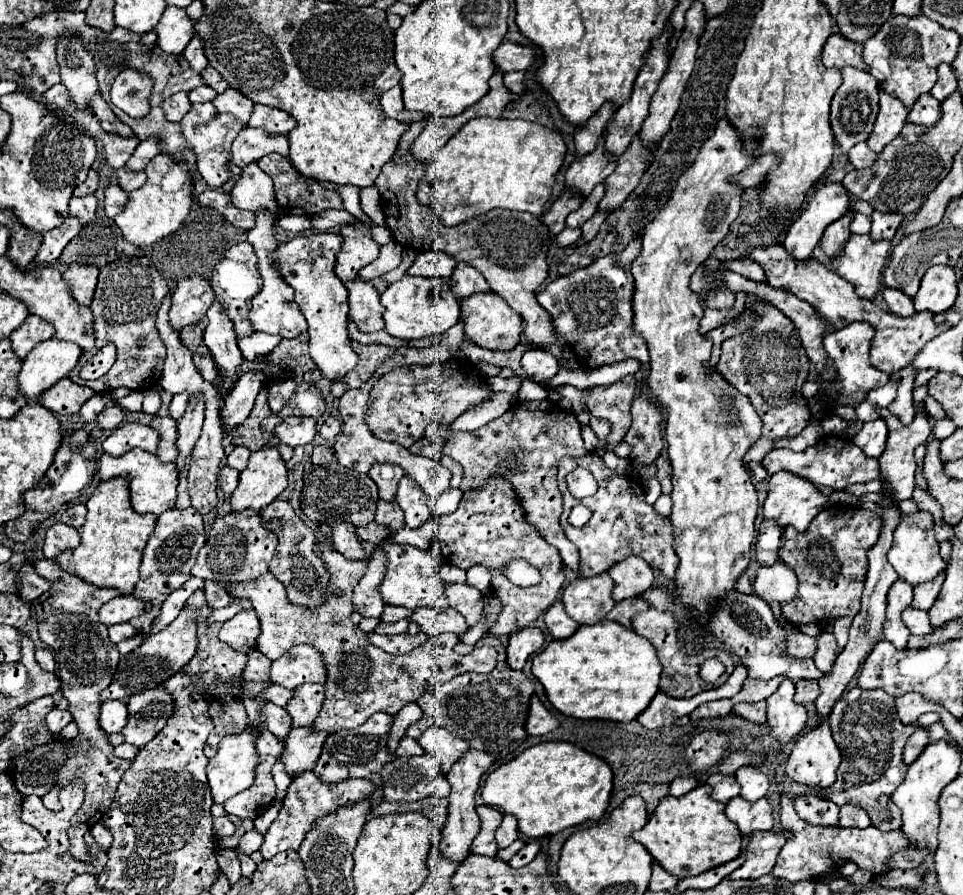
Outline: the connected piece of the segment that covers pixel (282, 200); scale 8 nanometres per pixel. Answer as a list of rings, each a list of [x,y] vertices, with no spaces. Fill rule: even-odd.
[[[269,153],[269,155],[261,157],[261,161],[257,161],[257,165],[273,179],[273,183],[275,183],[275,199],[277,199],[277,205],[279,205],[281,213],[315,215],[315,213],[325,211],[325,209],[343,209],[341,197],[335,191],[325,189],[321,183],[307,183],[305,179],[301,179],[301,175],[293,169],[293,165],[291,165],[291,161],[287,157],[281,157],[277,153]]]

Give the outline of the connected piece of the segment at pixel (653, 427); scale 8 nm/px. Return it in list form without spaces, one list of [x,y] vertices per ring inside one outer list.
[[[635,397],[631,415],[633,423],[625,435],[625,443],[631,445],[629,459],[653,465],[663,449],[659,409],[645,397]]]

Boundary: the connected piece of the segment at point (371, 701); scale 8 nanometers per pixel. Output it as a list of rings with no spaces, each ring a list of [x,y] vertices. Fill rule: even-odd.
[[[319,545],[317,551],[321,553],[331,573],[331,583],[329,583],[331,591],[325,595],[325,603],[317,611],[291,605],[287,601],[283,583],[279,583],[271,573],[251,583],[231,585],[233,595],[241,595],[253,603],[253,609],[257,611],[261,621],[261,635],[257,637],[257,649],[265,653],[271,661],[279,659],[287,649],[301,643],[311,643],[323,655],[323,663],[327,667],[325,703],[311,725],[313,731],[337,733],[341,729],[353,729],[365,723],[377,711],[395,715],[403,705],[417,701],[417,697],[423,693],[423,685],[439,685],[455,675],[463,675],[471,671],[491,673],[495,669],[497,663],[495,647],[483,645],[483,647],[475,647],[475,651],[471,651],[469,655],[457,655],[453,647],[459,639],[453,633],[429,637],[425,645],[419,645],[411,653],[399,657],[389,655],[379,647],[371,645],[365,639],[365,633],[351,623],[351,613],[353,613],[351,591],[357,585],[357,581],[365,575],[367,561],[363,563],[349,561],[347,557],[325,545]],[[335,591],[343,591],[343,593],[337,595]],[[347,701],[353,705],[343,705]]]

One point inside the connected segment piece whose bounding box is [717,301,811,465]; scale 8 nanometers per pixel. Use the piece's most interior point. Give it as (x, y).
(767, 363)

